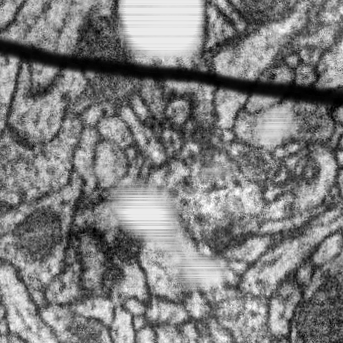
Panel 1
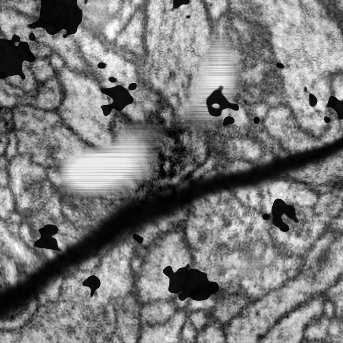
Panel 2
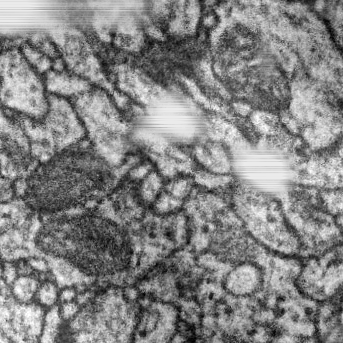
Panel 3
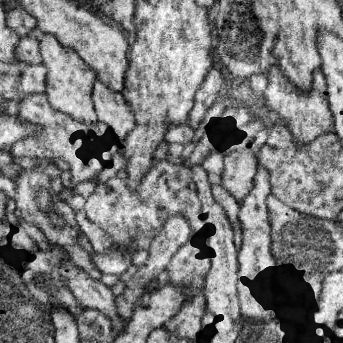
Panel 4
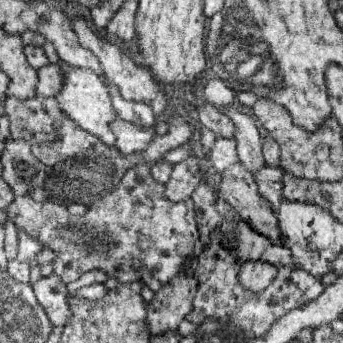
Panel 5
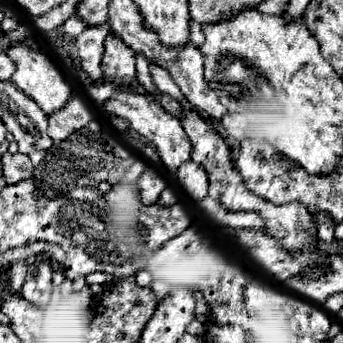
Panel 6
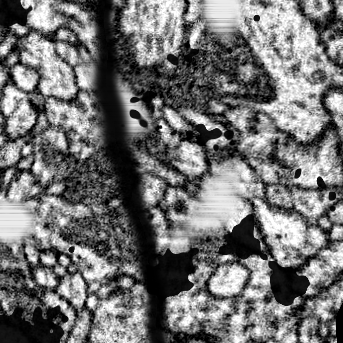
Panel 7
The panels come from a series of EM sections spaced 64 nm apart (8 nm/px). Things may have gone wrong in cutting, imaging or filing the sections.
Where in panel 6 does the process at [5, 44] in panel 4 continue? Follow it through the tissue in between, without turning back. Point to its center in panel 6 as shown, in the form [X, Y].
[41, 78]

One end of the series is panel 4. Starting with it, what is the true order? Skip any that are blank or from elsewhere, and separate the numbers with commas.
4, 1, 2, 5, 7, 3, 6

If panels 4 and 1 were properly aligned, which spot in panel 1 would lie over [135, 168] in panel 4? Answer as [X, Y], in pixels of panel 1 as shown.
[210, 153]

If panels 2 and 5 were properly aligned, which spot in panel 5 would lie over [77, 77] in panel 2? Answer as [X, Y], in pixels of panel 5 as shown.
[68, 60]

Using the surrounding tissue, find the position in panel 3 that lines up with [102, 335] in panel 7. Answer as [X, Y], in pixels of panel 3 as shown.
[77, 338]

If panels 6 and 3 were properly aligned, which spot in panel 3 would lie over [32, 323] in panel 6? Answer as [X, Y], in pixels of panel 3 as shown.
[26, 330]

